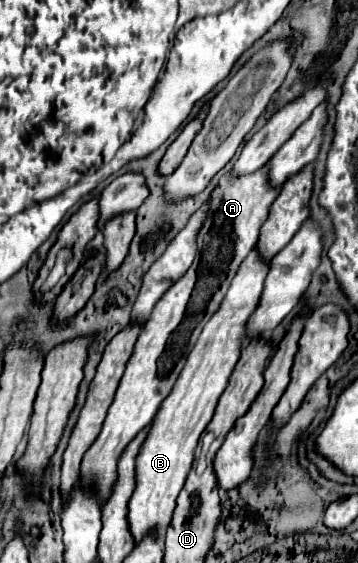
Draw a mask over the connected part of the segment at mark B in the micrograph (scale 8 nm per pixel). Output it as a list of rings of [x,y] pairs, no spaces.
[[[250,251],[238,269],[226,299],[202,329],[200,339],[188,355],[186,367],[182,369],[172,393],[164,399],[154,419],[150,435],[136,459],[136,489],[128,503],[128,523],[136,541],[142,539],[142,535],[152,527],[158,527],[158,531],[164,533],[164,529],[170,525],[176,497],[190,471],[198,439],[212,419],[216,403],[226,389],[228,377],[240,359],[242,339],[246,339],[244,323],[258,305],[266,273],[268,263],[262,263],[258,253]]]

